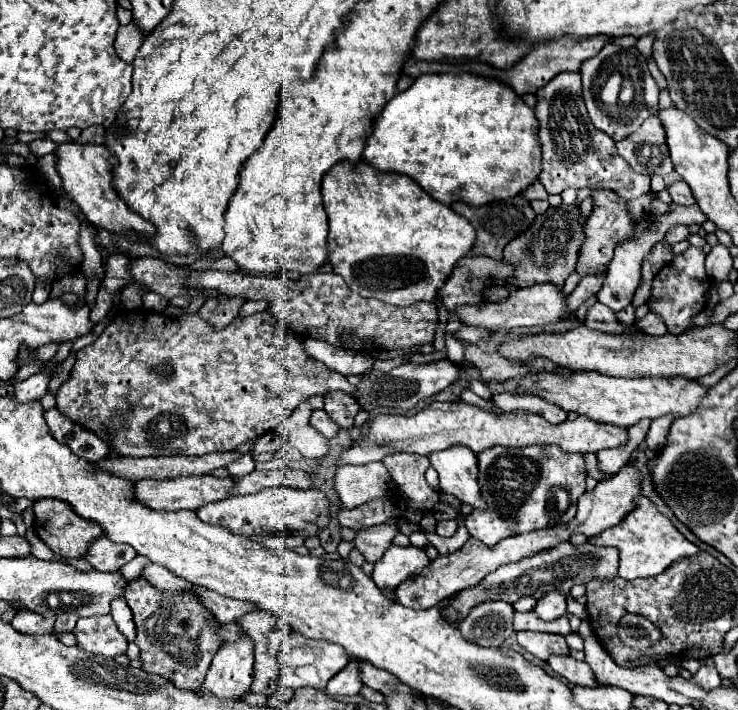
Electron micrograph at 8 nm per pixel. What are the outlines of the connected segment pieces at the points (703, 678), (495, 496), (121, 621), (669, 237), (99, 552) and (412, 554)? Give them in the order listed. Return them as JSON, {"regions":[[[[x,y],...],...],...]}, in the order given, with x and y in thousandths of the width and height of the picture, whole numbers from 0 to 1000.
{"regions":[[[[950,938],[939,955],[942,955],[955,972],[966,972],[966,969],[977,966],[977,955],[974,955],[974,949],[972,949],[972,944],[969,944],[966,938]]],[[[755,628],[660,631],[649,637],[649,682],[660,707],[657,721],[638,721],[630,730],[636,752],[654,766],[673,766],[682,755],[749,744],[779,727],[782,701],[793,693],[793,642],[768,639]]],[[[156,842],[150,848],[150,868],[153,868],[161,890],[167,896],[172,896],[172,904],[180,904],[183,901],[183,879],[180,879],[178,859],[172,856],[172,848],[167,842]]],[[[925,317],[916,318],[904,327],[901,337],[907,344],[912,345],[927,338],[927,327],[930,330],[928,337],[931,337],[932,331],[935,332],[934,323]]],[[[134,755],[121,766],[121,777],[115,780],[115,789],[137,806],[153,806],[159,797],[169,797],[175,789],[186,783],[183,772],[172,766],[153,766],[148,758]]],[[[530,769],[519,786],[508,794],[505,820],[511,828],[538,828],[554,811],[568,808],[573,800],[584,794],[576,775],[562,769]]]]}

